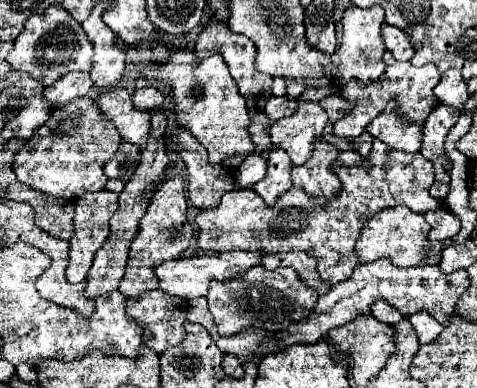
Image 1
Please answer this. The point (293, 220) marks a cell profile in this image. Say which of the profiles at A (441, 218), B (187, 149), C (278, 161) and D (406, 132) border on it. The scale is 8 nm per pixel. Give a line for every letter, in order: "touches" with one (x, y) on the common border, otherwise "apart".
A: touches (436, 209)
B: touches (219, 202)
C: touches (263, 198)
D: touches (393, 148)

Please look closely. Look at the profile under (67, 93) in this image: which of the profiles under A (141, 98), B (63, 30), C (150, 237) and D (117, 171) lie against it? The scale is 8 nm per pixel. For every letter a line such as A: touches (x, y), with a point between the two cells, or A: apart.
A: apart
B: touches (59, 78)
C: apart
D: apart

